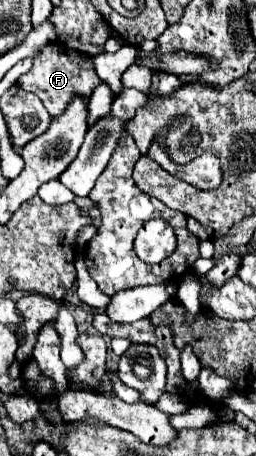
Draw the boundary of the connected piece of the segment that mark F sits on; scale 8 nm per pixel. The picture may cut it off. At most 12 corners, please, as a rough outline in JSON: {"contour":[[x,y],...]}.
{"contour":[[45,46],[17,80],[59,118],[101,84],[93,62]]}

